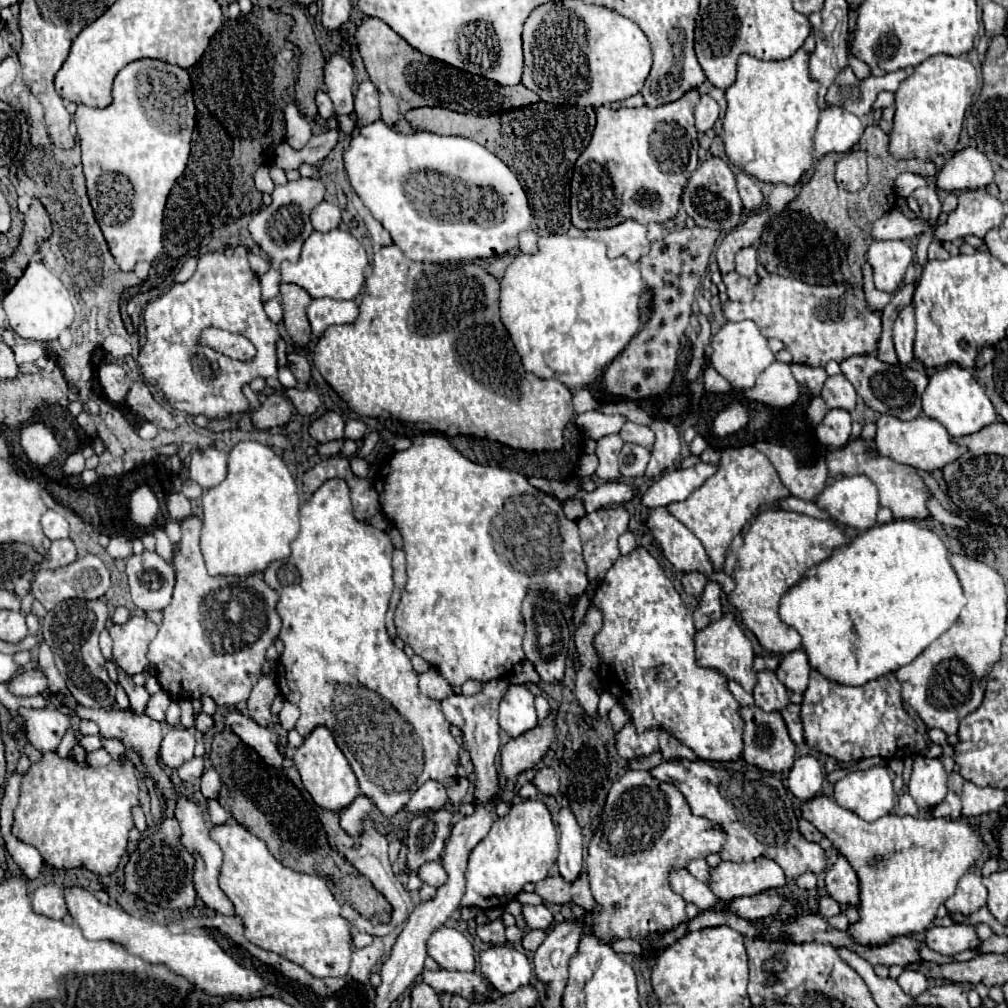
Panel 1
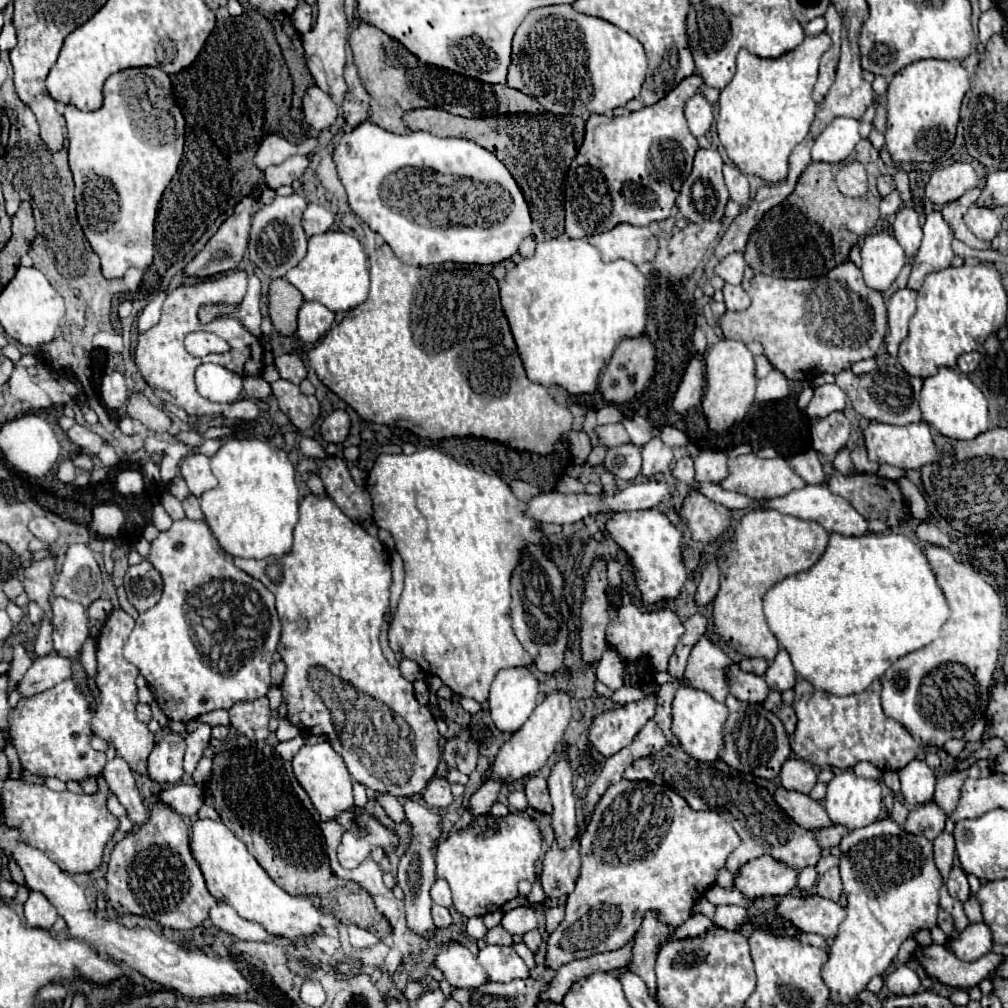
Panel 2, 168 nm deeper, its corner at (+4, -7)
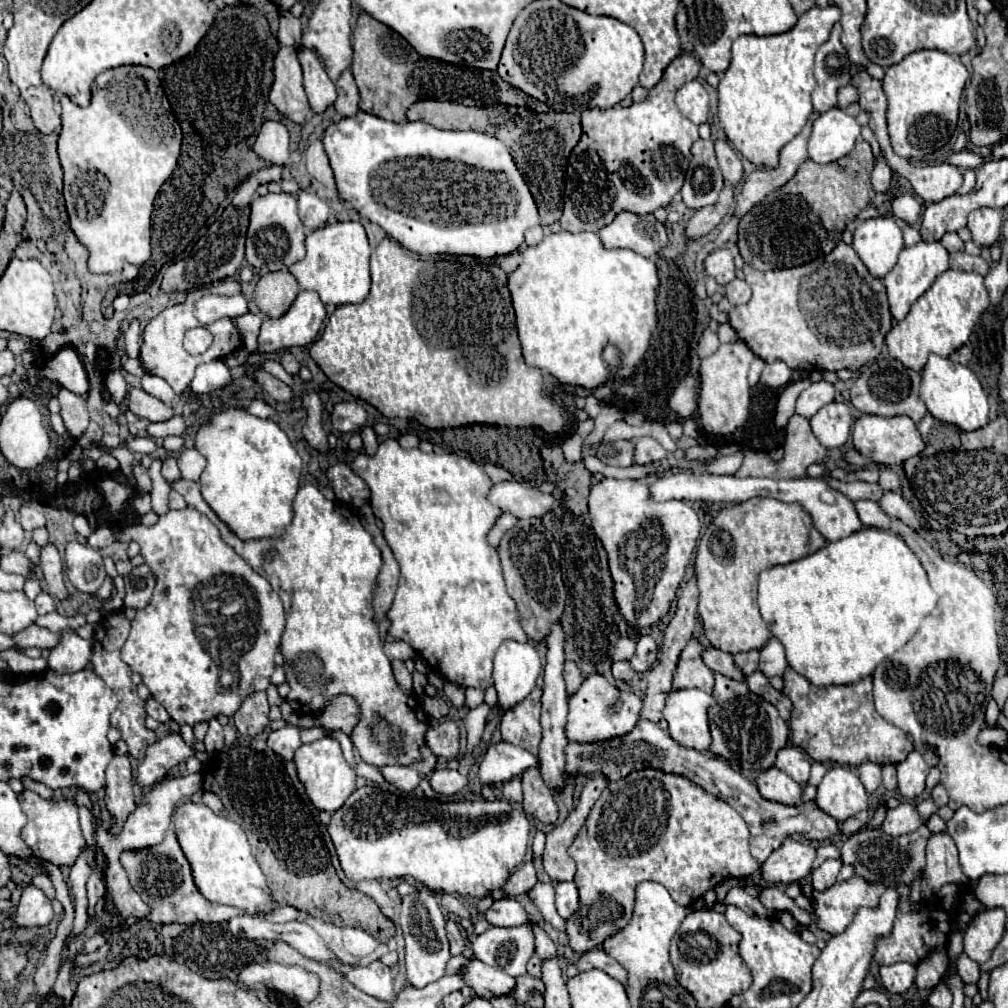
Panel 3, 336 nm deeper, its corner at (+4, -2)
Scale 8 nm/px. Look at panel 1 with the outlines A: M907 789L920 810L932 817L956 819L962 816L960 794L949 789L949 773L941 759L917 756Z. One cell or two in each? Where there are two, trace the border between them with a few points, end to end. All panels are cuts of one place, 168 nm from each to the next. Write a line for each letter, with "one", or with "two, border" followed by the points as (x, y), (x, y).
A: two, border (949, 789), (942, 801), (926, 813)

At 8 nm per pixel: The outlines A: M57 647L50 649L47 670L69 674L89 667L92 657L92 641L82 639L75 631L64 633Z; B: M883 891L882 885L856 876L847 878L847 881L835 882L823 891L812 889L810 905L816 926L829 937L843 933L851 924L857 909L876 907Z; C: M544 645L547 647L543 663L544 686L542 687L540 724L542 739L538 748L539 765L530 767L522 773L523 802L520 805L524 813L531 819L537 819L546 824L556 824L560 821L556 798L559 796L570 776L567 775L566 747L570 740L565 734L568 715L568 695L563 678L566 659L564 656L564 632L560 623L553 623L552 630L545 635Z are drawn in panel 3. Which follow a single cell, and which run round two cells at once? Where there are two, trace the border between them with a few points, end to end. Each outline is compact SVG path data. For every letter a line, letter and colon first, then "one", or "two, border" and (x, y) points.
A: one
B: one
C: two, border (538, 766), (537, 768), (544, 784), (556, 797)

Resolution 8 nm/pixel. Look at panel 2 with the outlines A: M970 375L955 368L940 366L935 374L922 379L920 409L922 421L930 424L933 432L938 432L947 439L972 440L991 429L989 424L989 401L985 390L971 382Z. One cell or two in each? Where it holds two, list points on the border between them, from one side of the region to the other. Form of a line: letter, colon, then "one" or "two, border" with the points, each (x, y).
A: one

